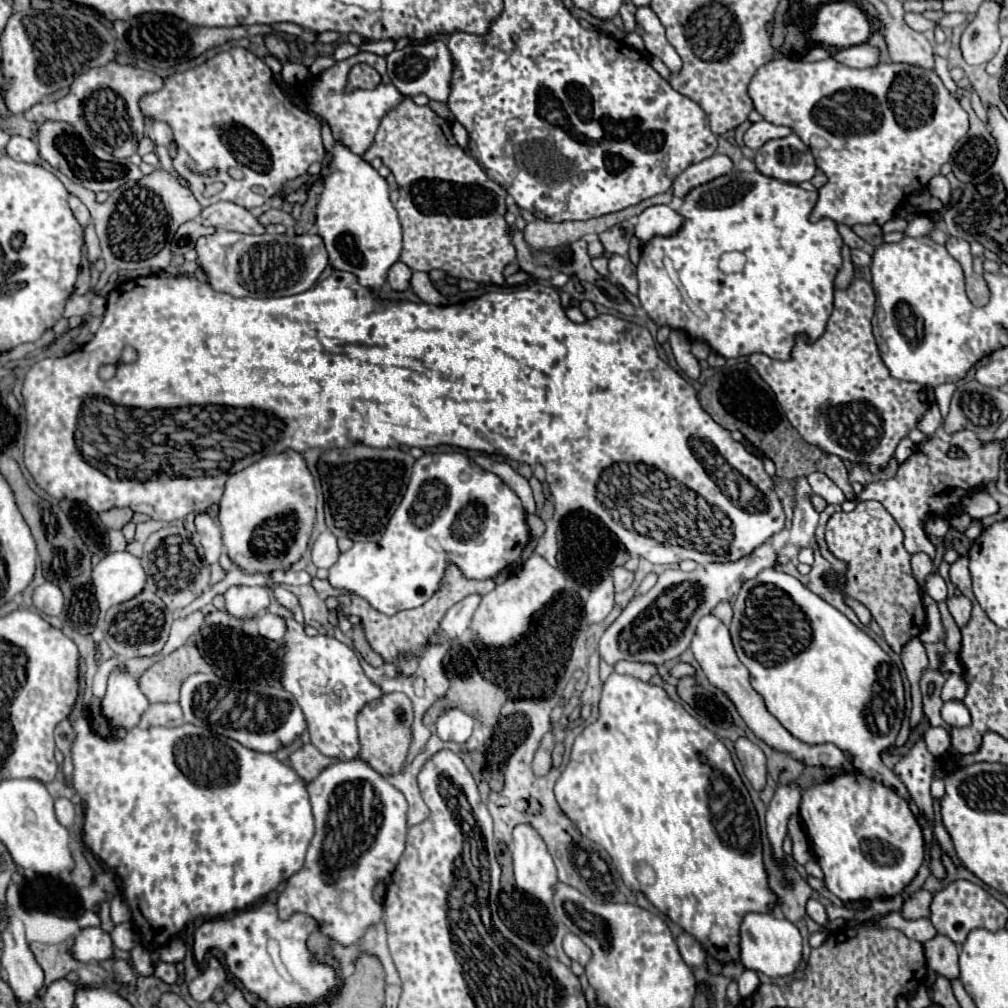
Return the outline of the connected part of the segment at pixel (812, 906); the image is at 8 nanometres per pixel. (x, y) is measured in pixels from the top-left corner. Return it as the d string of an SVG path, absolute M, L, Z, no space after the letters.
M809 899L809 901L807 901L807 915L809 915L817 925L821 925L823 929L829 927L829 917L827 917L827 913L825 913L825 907L823 907L819 901L815 901L815 899Z

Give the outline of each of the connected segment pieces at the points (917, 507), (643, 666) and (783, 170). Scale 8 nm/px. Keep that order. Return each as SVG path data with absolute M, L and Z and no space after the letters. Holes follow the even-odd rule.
M959 431L953 435L951 443L941 441L939 437L933 437L921 445L917 445L915 453L907 459L907 463L899 465L897 477L887 479L887 481L875 481L863 489L855 501L845 501L841 507L843 511L853 511L857 503L875 499L883 503L883 507L891 513L891 517L897 521L897 525L905 533L905 549L909 553L919 553L925 551L929 557L935 555L935 547L929 547L929 537L923 531L923 523L929 515L941 515L945 513L947 507L959 505L953 501L961 501L963 495L967 495L971 489L977 489L979 485L987 485L989 481L997 479L999 471L999 455L1001 455L1001 445L999 443L989 443L981 445L979 437L973 435L973 431ZM949 445L961 447L967 457L965 459L951 459L947 457ZM943 491L943 507L941 507L941 495Z
M621 661L615 665L617 673L625 673L631 677L637 677L641 681L651 681L651 677L657 675L657 665L653 663L633 663L633 661Z
M797 135L765 143L755 155L755 165L763 175L787 183L811 181L817 173L817 163L811 149Z

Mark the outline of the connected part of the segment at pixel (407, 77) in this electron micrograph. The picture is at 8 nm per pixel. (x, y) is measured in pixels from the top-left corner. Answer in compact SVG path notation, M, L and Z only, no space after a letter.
M441 39L429 43L409 43L401 51L393 51L391 55L387 55L387 73L393 85L407 97L423 93L433 101L447 103L451 93L453 57Z

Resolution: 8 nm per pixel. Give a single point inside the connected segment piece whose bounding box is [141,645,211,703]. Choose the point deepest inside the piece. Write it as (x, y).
(162, 682)

